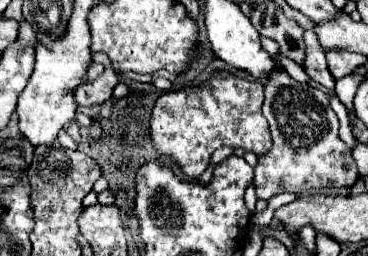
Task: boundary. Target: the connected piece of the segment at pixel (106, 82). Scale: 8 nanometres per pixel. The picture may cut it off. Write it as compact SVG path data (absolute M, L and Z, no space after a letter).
M105 53L93 54L93 60L96 63L105 65L105 73L101 75L101 79L95 79L93 83L83 83L75 89L75 101L81 107L93 107L93 105L101 105L103 101L107 101L113 93L113 87L121 81L119 75L115 71L111 71L109 67L109 57Z

